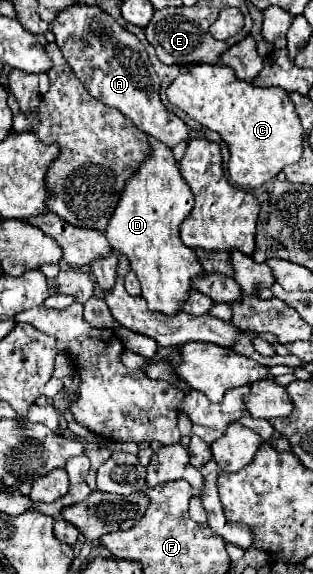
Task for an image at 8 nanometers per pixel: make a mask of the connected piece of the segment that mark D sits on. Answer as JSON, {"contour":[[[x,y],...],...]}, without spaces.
{"contour":[[[148,137],[148,143],[152,145],[152,155],[140,165],[136,175],[128,179],[106,227],[106,239],[114,251],[128,257],[132,271],[142,283],[142,297],[148,307],[164,315],[176,315],[190,295],[192,279],[204,275],[194,249],[188,249],[180,241],[180,225],[190,215],[194,197],[178,171],[172,149],[156,143],[152,137]]]}

